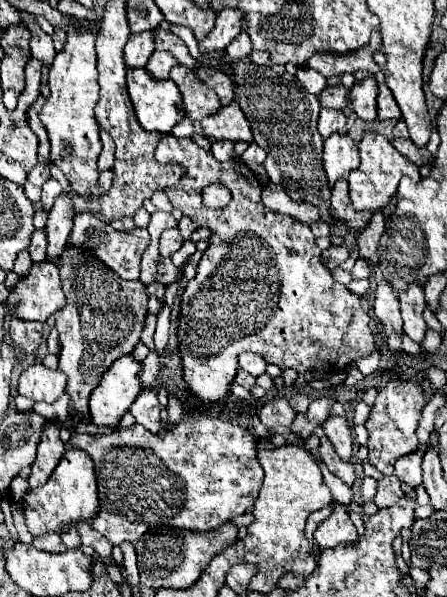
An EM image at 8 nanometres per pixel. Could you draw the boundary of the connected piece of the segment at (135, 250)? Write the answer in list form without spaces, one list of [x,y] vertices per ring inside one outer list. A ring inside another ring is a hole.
[[[77,213],[75,215],[75,225],[73,231],[67,239],[67,247],[81,247],[85,253],[93,253],[97,255],[99,261],[103,261],[109,269],[113,269],[119,277],[129,279],[129,281],[137,281],[139,279],[139,263],[141,263],[141,255],[143,251],[149,247],[151,237],[147,229],[131,229],[131,231],[115,231],[109,223],[105,223],[103,219],[99,219],[93,213]]]

